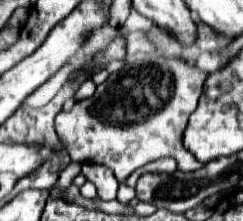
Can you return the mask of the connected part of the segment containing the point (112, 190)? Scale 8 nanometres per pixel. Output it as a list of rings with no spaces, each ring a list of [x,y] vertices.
[[[84,164],[82,174],[98,188],[98,196],[102,200],[114,200],[116,198],[118,180],[110,168],[100,166],[100,164]]]

